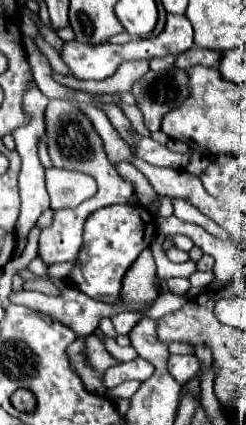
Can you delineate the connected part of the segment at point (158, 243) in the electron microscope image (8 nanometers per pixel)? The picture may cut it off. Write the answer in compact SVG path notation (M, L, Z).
M157 235L151 242L150 250L154 260L156 260L156 266L158 266L158 278L172 278L172 276L184 276L188 278L192 272L196 272L196 264L190 260L186 264L174 264L166 258L164 250L162 250L162 243L165 240L164 235Z

